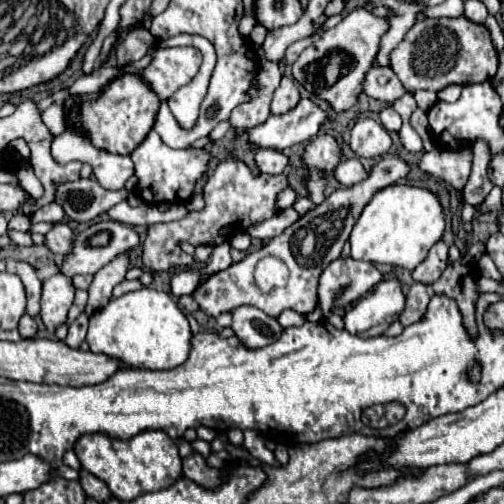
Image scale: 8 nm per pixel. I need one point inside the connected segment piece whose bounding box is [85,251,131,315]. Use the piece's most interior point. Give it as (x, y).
(107, 277)

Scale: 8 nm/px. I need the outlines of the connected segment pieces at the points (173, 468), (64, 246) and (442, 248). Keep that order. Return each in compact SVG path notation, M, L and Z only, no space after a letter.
M143 431L131 439L117 439L105 433L83 435L75 441L73 451L83 469L105 481L113 497L121 501L131 501L143 493L169 487L183 475L177 443L165 431Z
M57 223L57 225L53 225L53 229L45 235L45 245L47 245L53 253L67 253L67 251L71 249L71 239L73 239L73 231L69 229L69 225Z
M443 241L435 243L435 245L431 247L429 255L425 257L425 261L415 269L413 279L419 281L419 283L425 283L425 285L435 283L435 281L441 277L441 273L445 271L445 267L449 265L447 251L449 251L449 247L447 247Z

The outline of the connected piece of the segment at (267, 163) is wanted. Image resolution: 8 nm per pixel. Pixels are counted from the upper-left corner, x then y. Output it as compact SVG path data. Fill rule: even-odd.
M259 149L255 159L261 173L269 173L269 175L283 173L283 169L289 165L289 157L277 149Z

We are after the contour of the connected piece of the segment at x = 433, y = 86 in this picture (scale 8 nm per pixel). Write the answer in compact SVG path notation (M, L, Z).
M423 17L405 35L405 39L391 51L391 69L401 79L409 93L419 89L439 91L451 83L469 85L483 83L495 77L499 65L497 49L493 47L491 35L483 25L471 23L465 17L457 19L431 19Z

